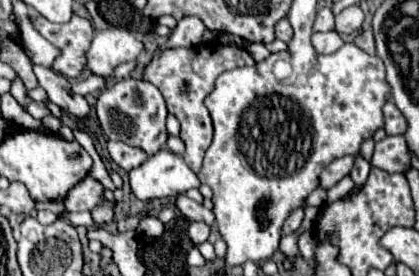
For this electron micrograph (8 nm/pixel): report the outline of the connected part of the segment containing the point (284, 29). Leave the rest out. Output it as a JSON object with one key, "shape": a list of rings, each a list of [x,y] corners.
{"shape":[[[280,19],[276,25],[276,37],[282,39],[284,43],[288,43],[292,39],[292,25],[288,23],[288,19]]]}

